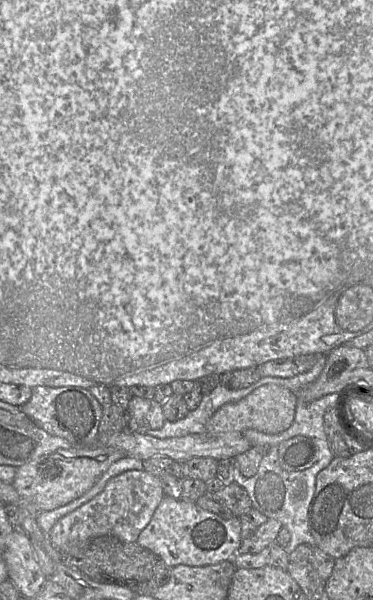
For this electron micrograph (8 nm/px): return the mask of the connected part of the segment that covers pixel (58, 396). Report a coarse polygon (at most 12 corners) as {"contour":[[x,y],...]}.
{"contour":[[37,386],[20,409],[75,448],[97,444],[103,407],[87,388]]}

